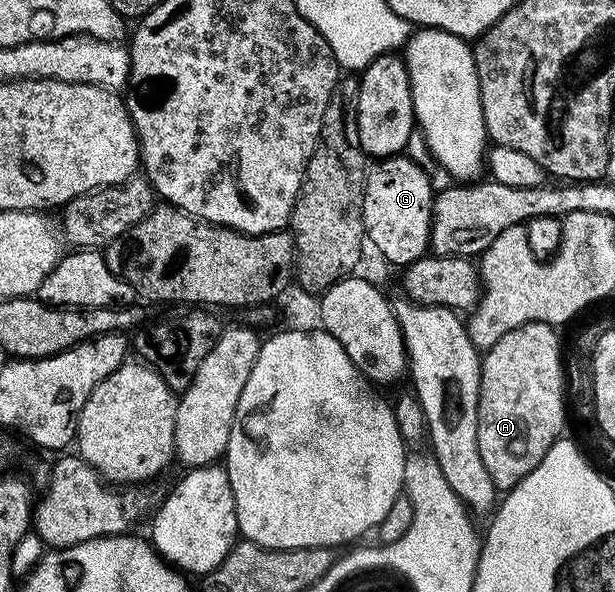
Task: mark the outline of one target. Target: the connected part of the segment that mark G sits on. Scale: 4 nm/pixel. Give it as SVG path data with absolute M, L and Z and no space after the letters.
M406 156L374 161L368 167L362 216L368 245L378 250L397 268L426 257L430 249L429 233L433 223L435 185L431 174Z

